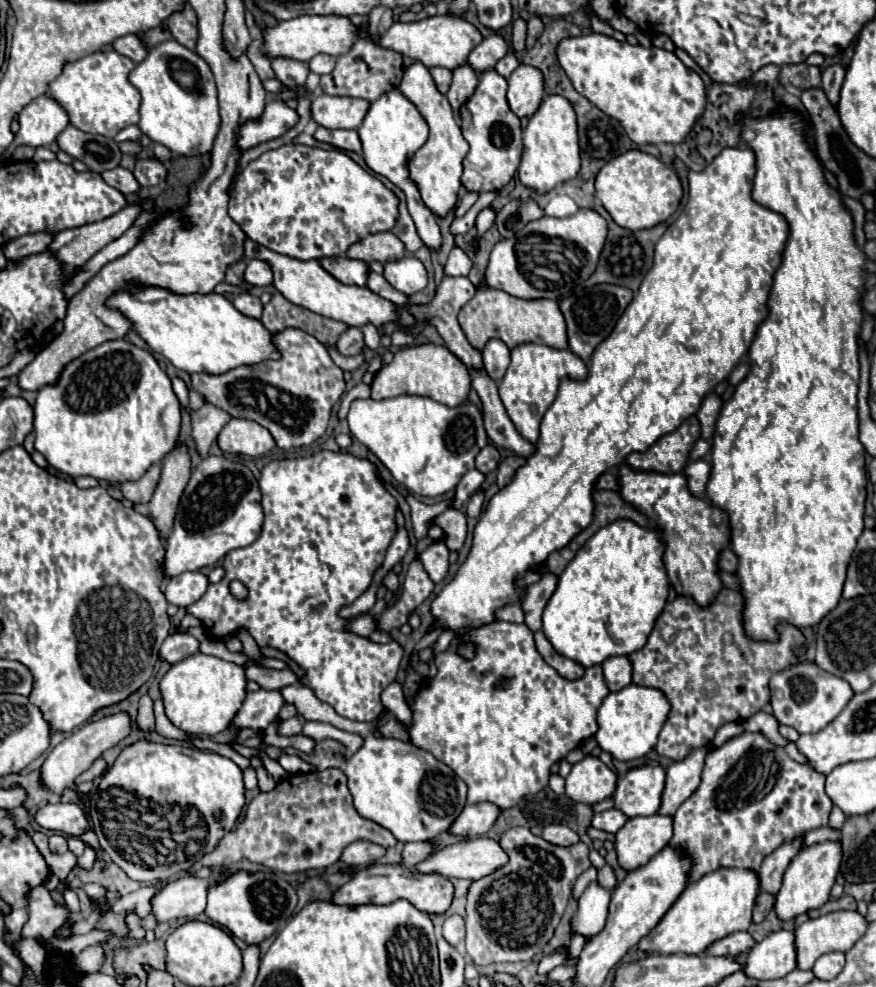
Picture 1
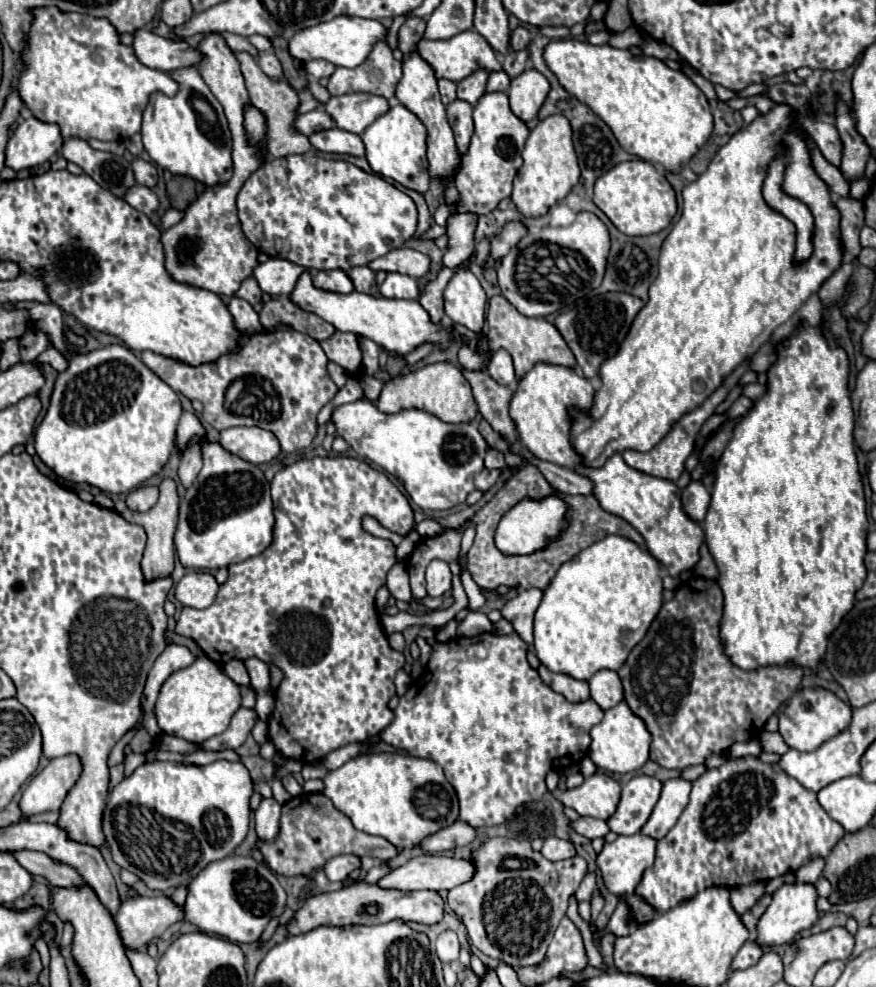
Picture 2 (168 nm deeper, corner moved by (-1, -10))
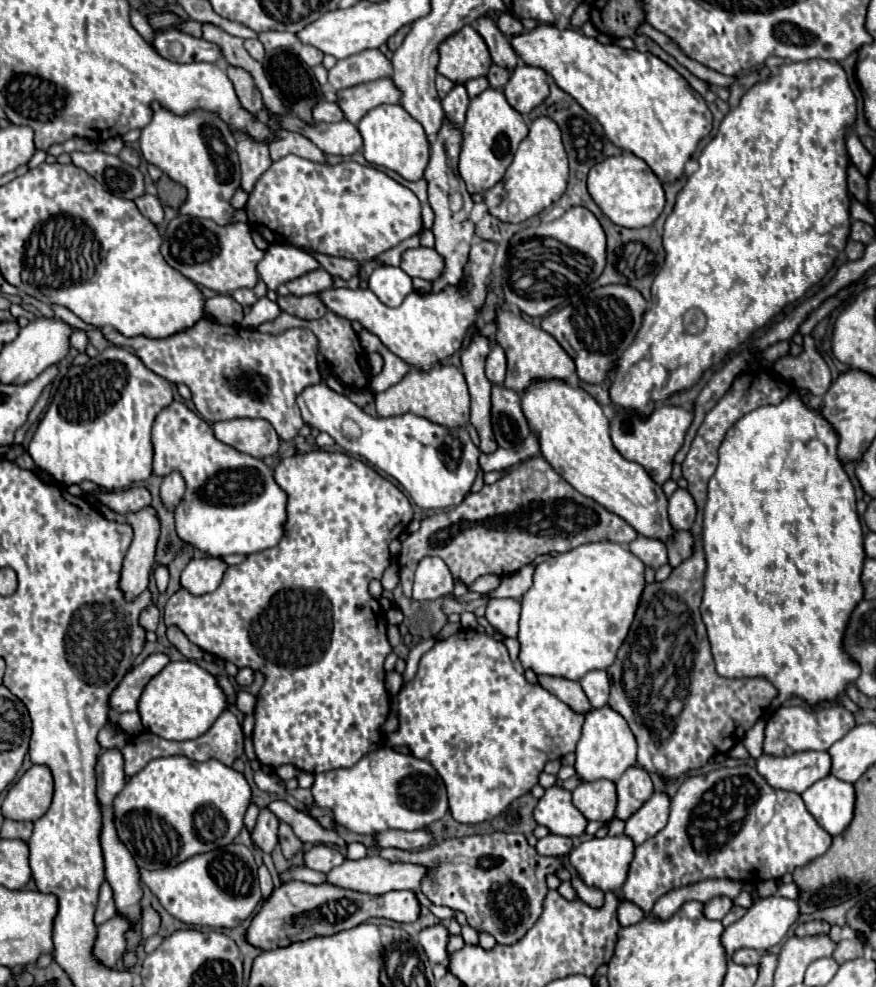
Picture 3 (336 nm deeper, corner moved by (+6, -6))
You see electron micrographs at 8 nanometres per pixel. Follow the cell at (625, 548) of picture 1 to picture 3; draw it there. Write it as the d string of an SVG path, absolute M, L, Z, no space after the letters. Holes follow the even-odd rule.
M590 542L564 554L554 554L540 562L534 572L532 588L520 598L520 662L524 668L532 668L536 674L560 676L568 680L580 680L590 670L606 670L614 658L626 634L632 626L644 580L644 562L630 550L616 542Z

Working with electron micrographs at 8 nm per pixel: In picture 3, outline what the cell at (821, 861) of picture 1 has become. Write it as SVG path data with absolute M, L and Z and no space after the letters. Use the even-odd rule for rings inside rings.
M768 896L764 900L754 902L746 916L742 916L738 922L734 922L732 926L728 926L722 934L722 944L726 948L726 954L732 956L736 950L740 948L754 948L760 952L766 952L768 948L776 946L782 942L782 938L786 936L788 928L800 918L800 908L796 900L790 898L782 898L782 896Z

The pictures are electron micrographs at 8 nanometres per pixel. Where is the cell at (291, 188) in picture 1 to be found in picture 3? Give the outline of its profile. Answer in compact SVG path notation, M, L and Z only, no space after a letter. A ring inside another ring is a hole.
M294 154L272 162L272 166L258 178L246 202L246 214L248 226L256 230L268 244L288 244L304 252L352 258L358 262L370 260L394 248L422 228L420 202L414 192L394 182L390 176L376 170L374 166L362 166L352 160L332 166L310 162Z

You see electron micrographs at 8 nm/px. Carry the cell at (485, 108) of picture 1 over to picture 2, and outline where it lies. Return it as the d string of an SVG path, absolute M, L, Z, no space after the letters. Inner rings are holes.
M505 92L483 94L477 106L473 108L473 120L475 120L475 134L471 138L469 152L461 160L461 170L455 178L457 190L461 194L461 204L459 206L441 205L435 211L433 219L440 226L445 226L451 212L489 214L491 210L495 210L503 198L511 196L513 178L523 164L521 152L529 136L529 128L523 120L519 120L511 112L509 98Z

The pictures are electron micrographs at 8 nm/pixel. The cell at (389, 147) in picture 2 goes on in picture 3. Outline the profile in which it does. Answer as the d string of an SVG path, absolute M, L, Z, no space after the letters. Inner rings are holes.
M382 104L370 110L358 122L358 132L362 134L364 140L362 154L370 164L388 168L400 174L404 180L420 180L424 176L430 158L426 134L422 130L422 124L414 122L414 118L410 118L410 114L406 114L406 110L402 110L400 104Z

